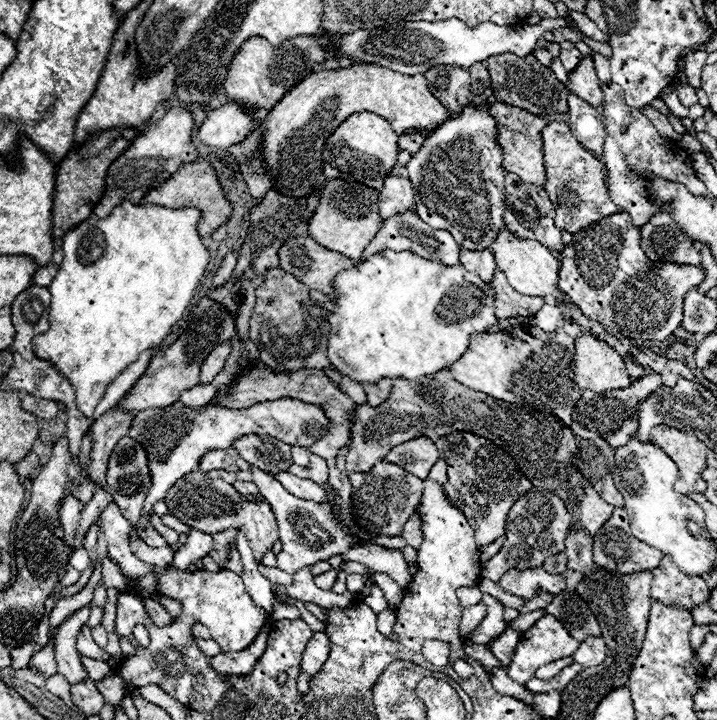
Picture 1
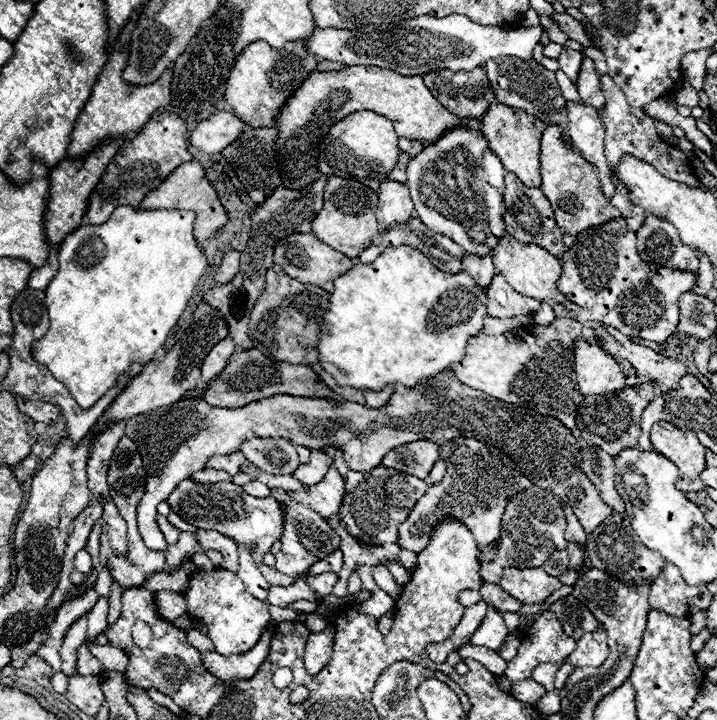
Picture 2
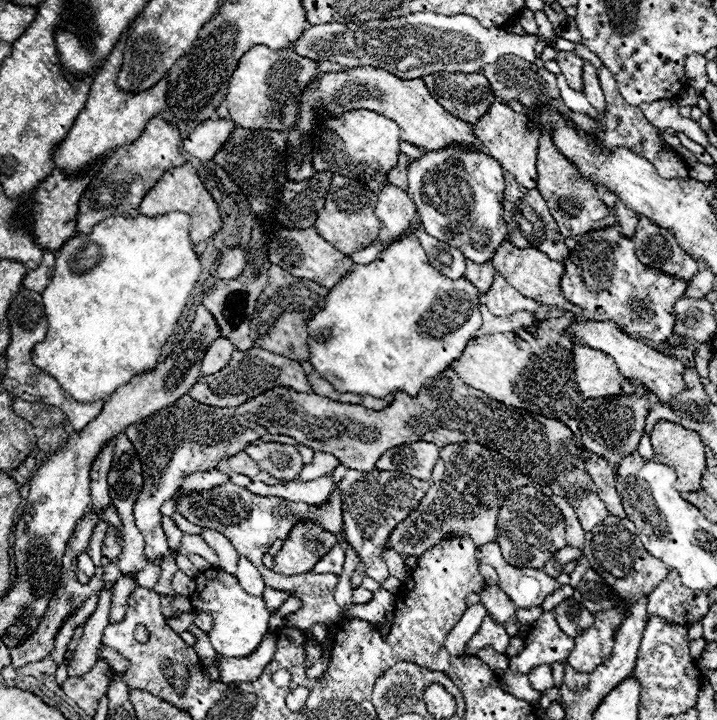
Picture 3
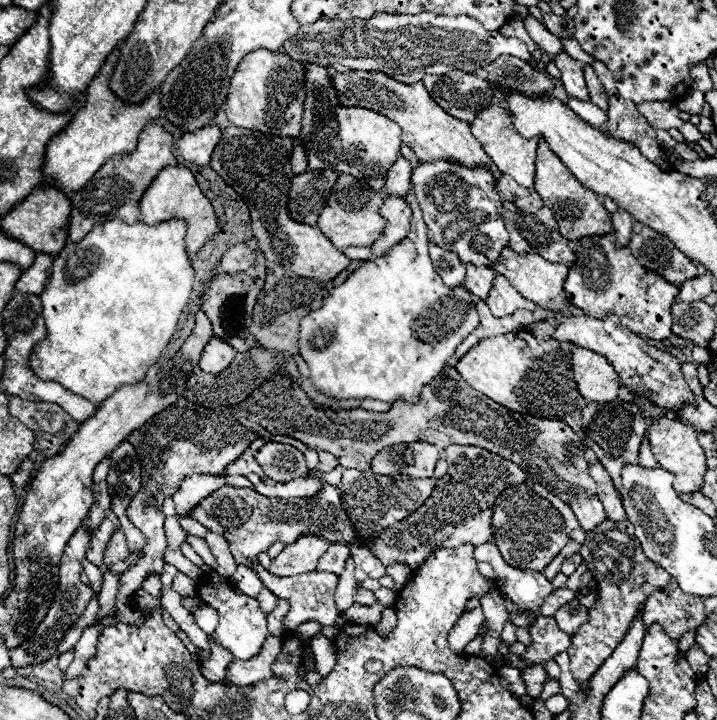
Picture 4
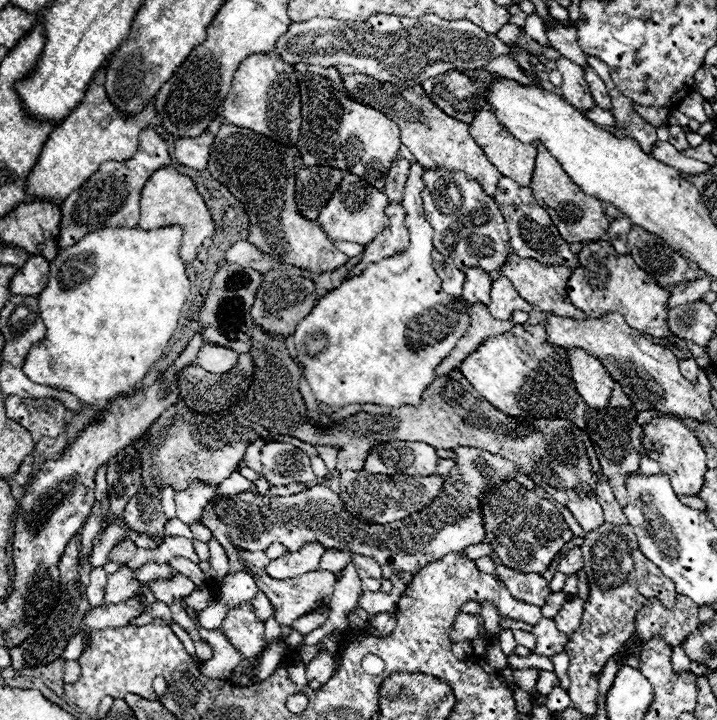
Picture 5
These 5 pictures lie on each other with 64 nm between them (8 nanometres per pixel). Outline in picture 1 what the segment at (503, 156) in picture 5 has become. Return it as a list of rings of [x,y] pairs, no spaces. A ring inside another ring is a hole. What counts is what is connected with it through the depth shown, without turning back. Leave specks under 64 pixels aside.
[[[492,102],[490,112],[494,112],[494,118],[498,118],[498,144],[504,150],[504,160],[502,166],[518,174],[522,182],[532,182],[536,186],[546,184],[546,168],[544,168],[544,150],[542,150],[542,130],[548,124],[536,114],[530,114],[522,108],[508,106],[504,102]]]

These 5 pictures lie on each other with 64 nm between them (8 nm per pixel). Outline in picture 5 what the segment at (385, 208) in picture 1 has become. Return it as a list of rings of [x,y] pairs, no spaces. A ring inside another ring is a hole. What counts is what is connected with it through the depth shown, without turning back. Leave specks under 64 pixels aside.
[[[388,204],[386,216],[390,218],[390,226],[378,234],[378,238],[366,246],[366,254],[362,256],[362,262],[356,266],[356,272],[364,268],[364,264],[388,258],[390,254],[404,250],[408,246],[408,230],[406,230],[406,210],[402,204]]]

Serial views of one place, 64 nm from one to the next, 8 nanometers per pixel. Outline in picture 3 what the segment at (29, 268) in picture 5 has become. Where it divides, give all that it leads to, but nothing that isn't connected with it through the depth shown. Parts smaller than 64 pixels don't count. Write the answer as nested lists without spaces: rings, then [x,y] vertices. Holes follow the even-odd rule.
[[[44,252],[42,264],[34,270],[28,270],[22,286],[34,292],[42,292],[54,274],[54,266],[56,266],[56,256],[52,252]]]

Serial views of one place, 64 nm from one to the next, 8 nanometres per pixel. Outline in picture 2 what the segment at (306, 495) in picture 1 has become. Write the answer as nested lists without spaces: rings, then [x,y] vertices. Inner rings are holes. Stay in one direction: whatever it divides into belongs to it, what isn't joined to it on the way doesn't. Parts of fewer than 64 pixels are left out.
[[[258,472],[256,478],[258,478],[260,482],[264,482],[266,486],[270,486],[270,488],[282,488],[282,490],[286,490],[286,492],[308,488],[308,486],[304,486],[298,478],[294,478],[292,474],[286,474],[286,476],[270,476],[270,474],[266,474],[266,472]]]

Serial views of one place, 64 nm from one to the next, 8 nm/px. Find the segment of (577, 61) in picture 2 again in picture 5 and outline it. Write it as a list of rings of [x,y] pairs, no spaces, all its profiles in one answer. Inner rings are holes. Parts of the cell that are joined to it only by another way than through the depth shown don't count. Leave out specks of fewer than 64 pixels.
[[[560,56],[556,60],[556,70],[562,74],[564,100],[570,102],[578,110],[592,108],[594,100],[592,100],[592,94],[590,94],[590,90],[586,86],[586,80],[584,80],[584,68],[570,62],[568,58]]]

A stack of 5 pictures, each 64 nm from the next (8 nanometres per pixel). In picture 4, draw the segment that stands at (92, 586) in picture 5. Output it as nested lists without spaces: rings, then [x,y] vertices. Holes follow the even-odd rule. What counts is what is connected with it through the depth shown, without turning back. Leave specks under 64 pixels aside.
[[[82,558],[82,570],[88,574],[88,578],[90,578],[90,586],[94,586],[94,594],[98,596],[98,592],[100,592],[100,584],[102,584],[102,572],[100,572],[100,568],[94,566],[94,564],[90,564],[86,558]]]

